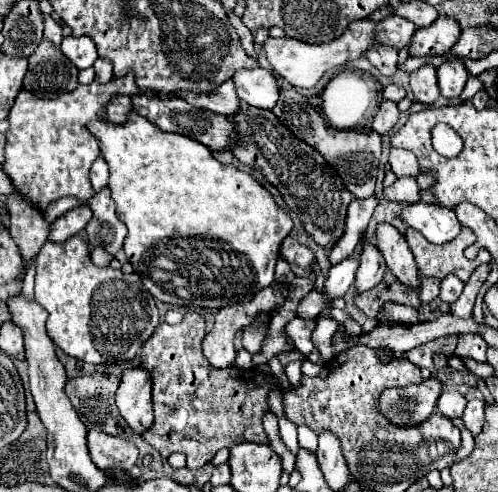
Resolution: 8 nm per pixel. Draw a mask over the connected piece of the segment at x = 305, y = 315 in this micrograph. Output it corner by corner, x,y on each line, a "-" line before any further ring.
311,291
309,295
305,295
303,297
303,301
299,303
299,307
297,307
297,315
301,317
301,319
315,319
317,315
319,315
319,311
321,311
321,301
323,297
321,297
321,293
317,293
317,291

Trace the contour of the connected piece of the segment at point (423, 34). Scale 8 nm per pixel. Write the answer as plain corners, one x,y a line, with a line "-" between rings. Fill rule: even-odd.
439,15
429,27
415,29
409,45
409,53
413,57
447,55
451,47
457,43
459,33
461,33
461,27
453,17

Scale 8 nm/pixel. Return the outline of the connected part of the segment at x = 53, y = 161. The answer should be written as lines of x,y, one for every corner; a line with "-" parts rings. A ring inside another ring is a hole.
133,71
105,85
97,81
77,85
77,89
61,93
55,99
41,99
29,91
19,91
9,111
9,119
15,129
11,127
5,133
7,161
3,171
11,177
15,189
39,211
61,197
91,199
95,195
89,183
89,169
99,157
99,141
85,125
95,119
105,119
105,107
113,93
137,93

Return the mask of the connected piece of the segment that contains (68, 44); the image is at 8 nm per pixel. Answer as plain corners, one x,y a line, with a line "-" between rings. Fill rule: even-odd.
63,37
61,41
61,51
63,55
77,67
77,69
87,69
95,63
97,47
91,37

